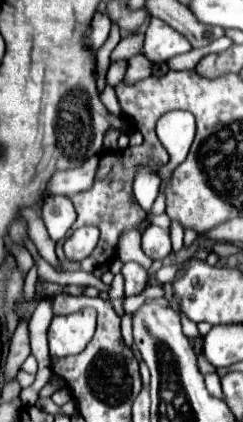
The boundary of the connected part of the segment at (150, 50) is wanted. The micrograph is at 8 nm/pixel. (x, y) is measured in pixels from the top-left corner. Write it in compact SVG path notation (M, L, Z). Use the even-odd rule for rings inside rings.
M158 18L150 20L144 34L142 56L146 56L152 64L168 62L170 58L184 54L188 50L192 50L192 46L180 32L176 32L174 28L170 28L166 22Z

